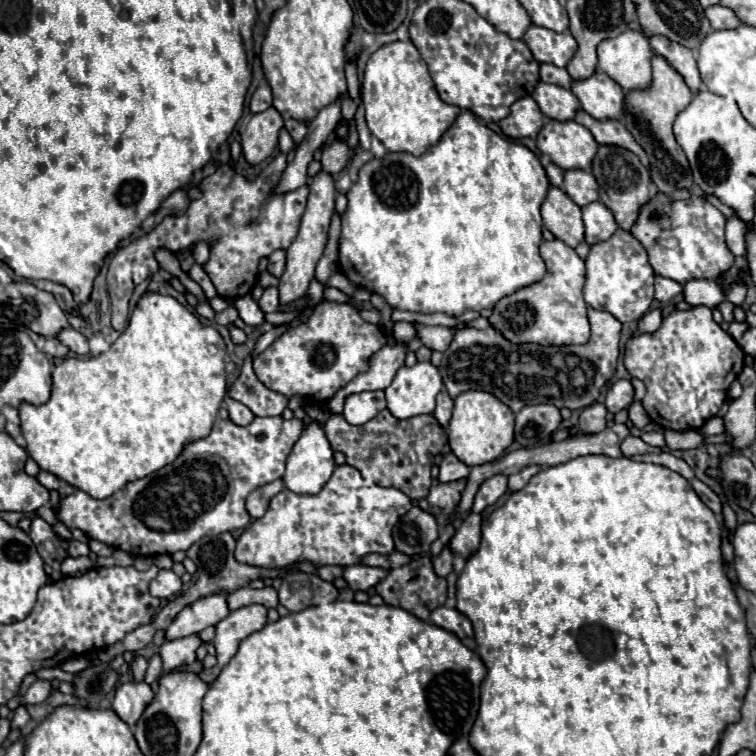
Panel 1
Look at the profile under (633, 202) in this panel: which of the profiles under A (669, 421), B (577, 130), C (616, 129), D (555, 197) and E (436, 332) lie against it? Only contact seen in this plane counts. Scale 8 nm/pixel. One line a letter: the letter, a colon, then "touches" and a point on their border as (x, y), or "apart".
A: apart
B: touches (593, 157)
C: touches (629, 151)
D: apart
E: apart

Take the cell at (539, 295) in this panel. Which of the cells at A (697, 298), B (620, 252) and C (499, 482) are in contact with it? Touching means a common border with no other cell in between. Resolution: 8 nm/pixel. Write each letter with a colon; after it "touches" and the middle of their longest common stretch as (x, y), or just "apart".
A: apart
B: touches (583, 284)
C: apart

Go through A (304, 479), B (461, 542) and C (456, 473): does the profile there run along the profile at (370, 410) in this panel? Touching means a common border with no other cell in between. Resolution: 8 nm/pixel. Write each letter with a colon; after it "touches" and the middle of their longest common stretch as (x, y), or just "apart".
A: apart
B: apart
C: apart

